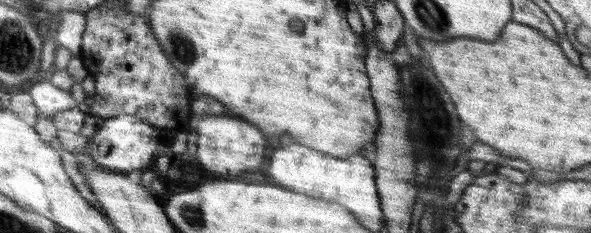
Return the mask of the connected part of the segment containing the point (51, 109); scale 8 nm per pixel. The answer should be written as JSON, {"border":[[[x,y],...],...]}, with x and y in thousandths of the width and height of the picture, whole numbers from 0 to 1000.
{"border":[[[64,339],[52,356],[44,386],[73,498],[91,498],[96,485],[132,464],[118,399],[95,378],[80,343]]]}

